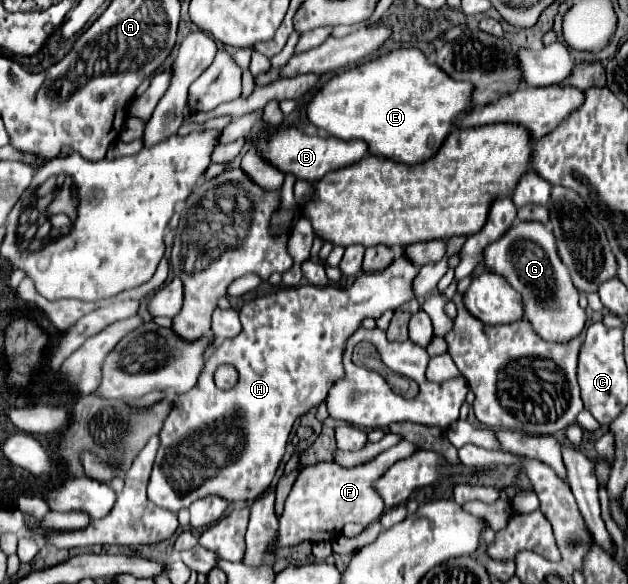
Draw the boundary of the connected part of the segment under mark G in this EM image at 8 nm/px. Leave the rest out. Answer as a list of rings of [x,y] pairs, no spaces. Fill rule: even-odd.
[[[515,222],[499,240],[489,244],[483,250],[483,266],[499,276],[505,276],[505,280],[521,294],[523,302],[523,320],[531,324],[531,328],[547,342],[571,342],[581,336],[581,332],[587,326],[587,314],[579,306],[579,292],[575,284],[571,282],[569,270],[563,264],[563,260],[557,254],[555,234],[553,230],[543,222]]]

